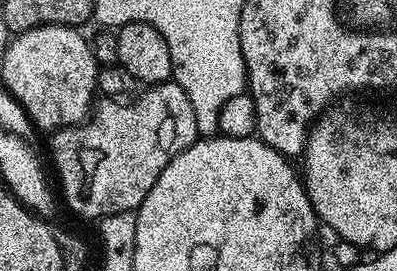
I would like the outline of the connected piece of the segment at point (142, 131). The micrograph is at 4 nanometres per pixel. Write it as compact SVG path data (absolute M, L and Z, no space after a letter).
M173 81L166 83L156 83L148 86L138 92L139 100L136 103L127 103L131 101L120 101L115 97L107 97L102 101L94 104L90 116L81 123L76 123L74 127L60 127L58 131L50 136L51 139L51 159L55 162L55 171L59 174L59 187L63 190L63 199L68 203L67 207L71 211L86 212L87 215L99 215L100 212L106 212L109 215L113 213L121 213L122 211L138 212L139 207L145 201L145 197L149 193L149 189L153 189L153 185L157 185L157 177L161 177L161 173L165 169L165 165L169 165L169 161L173 157L177 157L186 147L192 147L200 138L197 129L197 117L193 105L189 101L189 97L185 97L185 89L181 89L181 85L177 85Z

